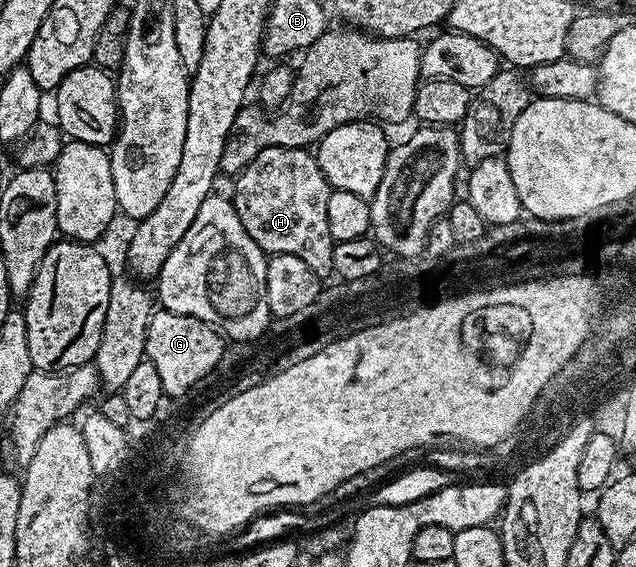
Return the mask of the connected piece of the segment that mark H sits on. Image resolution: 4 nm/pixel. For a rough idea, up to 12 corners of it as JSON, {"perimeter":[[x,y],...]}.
{"perimeter":[[303,147],[263,149],[233,206],[268,255],[331,277],[331,186]]}

